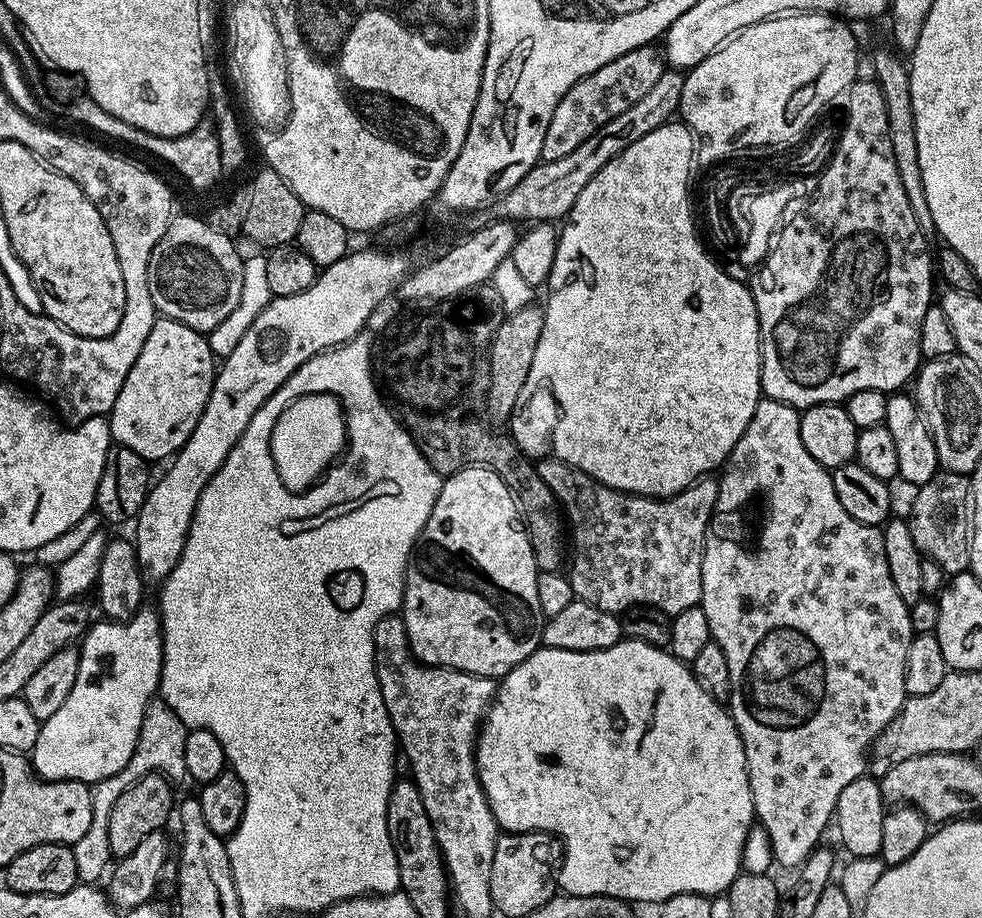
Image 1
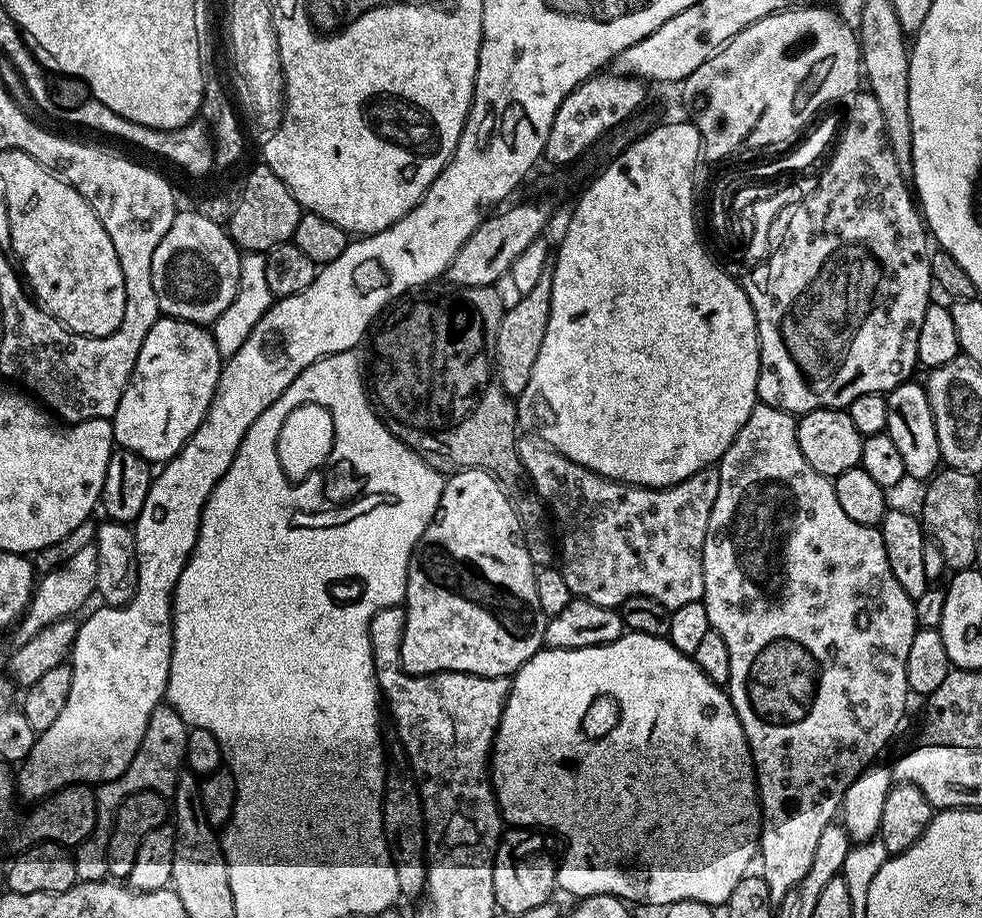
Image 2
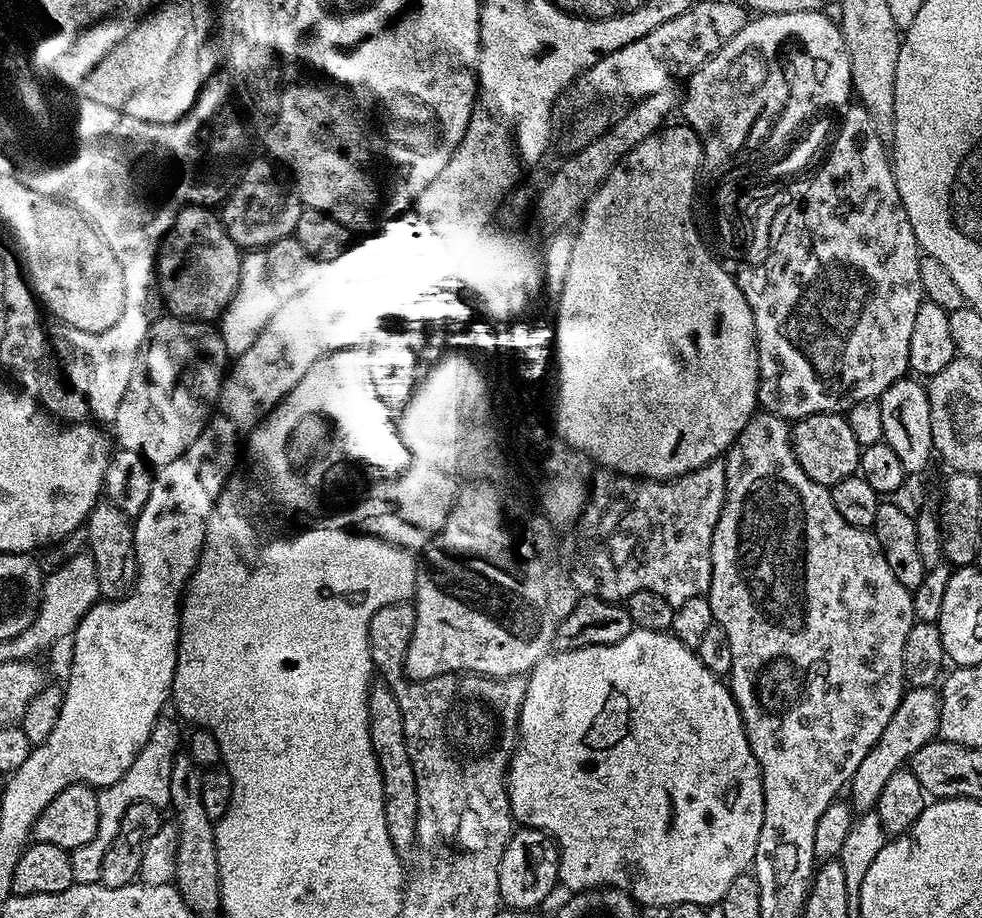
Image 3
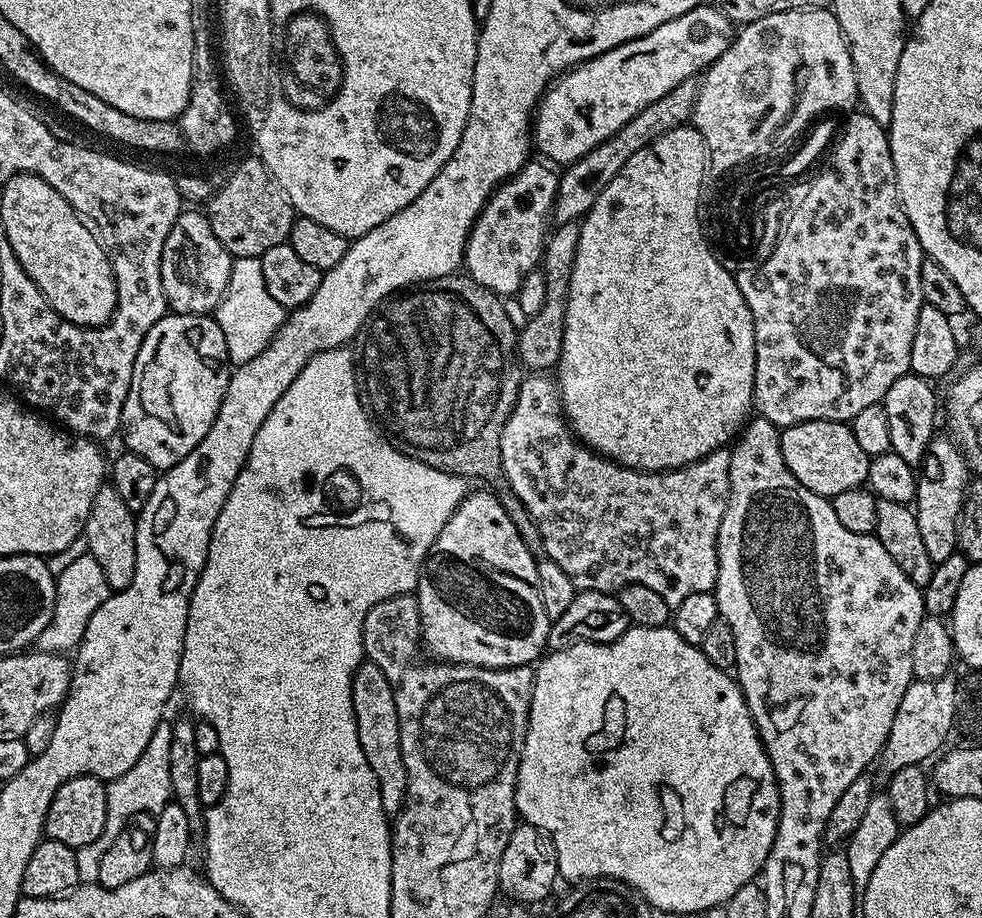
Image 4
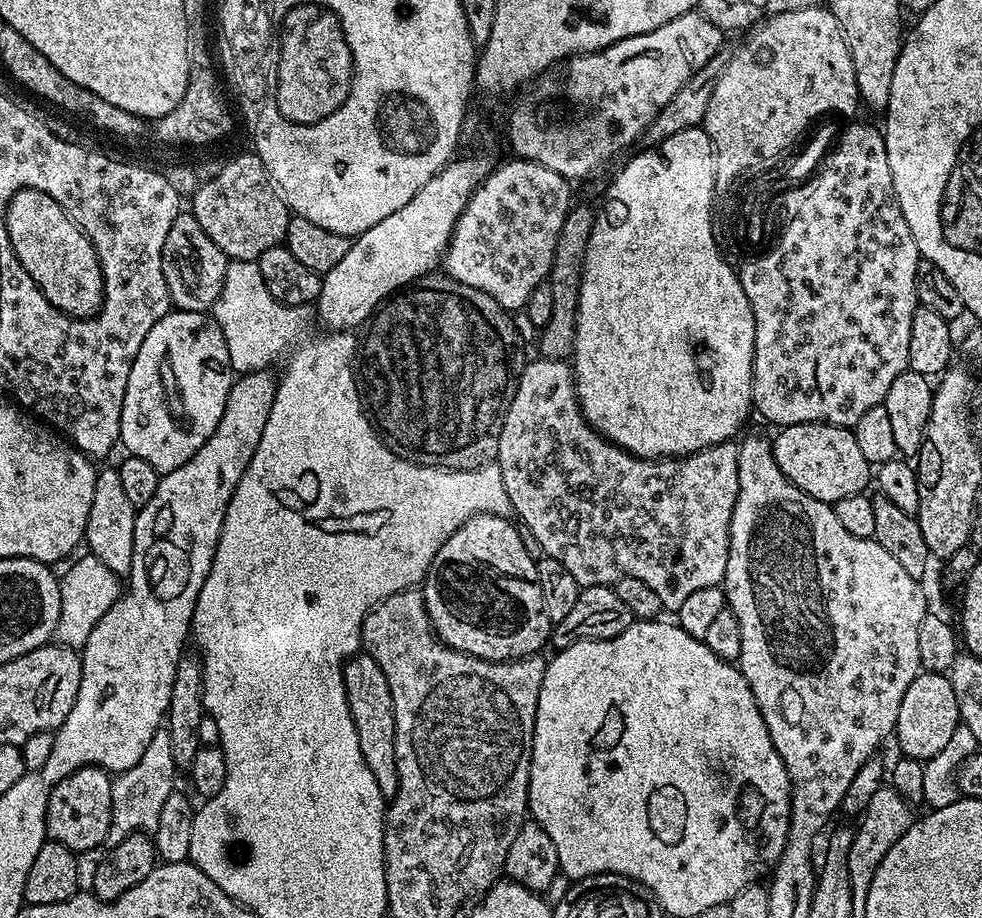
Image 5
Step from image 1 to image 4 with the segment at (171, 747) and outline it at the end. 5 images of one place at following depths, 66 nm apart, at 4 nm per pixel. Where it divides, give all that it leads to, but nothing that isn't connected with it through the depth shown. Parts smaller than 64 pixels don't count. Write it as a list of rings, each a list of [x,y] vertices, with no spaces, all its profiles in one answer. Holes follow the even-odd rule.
[[[162,722],[150,734],[150,742],[146,742],[146,750],[138,757],[138,762],[126,770],[118,778],[107,781],[106,784],[106,826],[102,826],[102,834],[94,838],[86,846],[76,849],[76,861],[78,862],[78,878],[80,884],[94,884],[98,878],[98,865],[106,850],[114,843],[114,838],[122,834],[126,822],[134,818],[136,814],[151,812],[158,814],[173,799],[172,787],[170,786],[170,734],[172,725]]]

